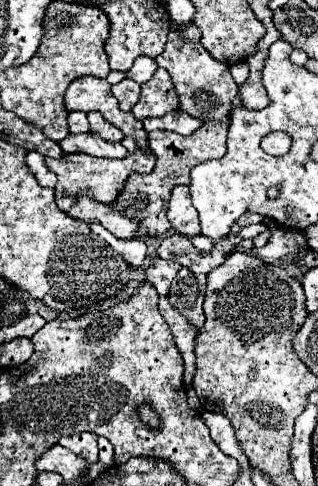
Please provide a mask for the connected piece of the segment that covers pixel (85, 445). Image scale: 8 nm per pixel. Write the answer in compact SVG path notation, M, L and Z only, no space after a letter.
M79 432L67 438L59 438L59 444L81 456L87 462L87 466L97 462L97 436L91 432Z

